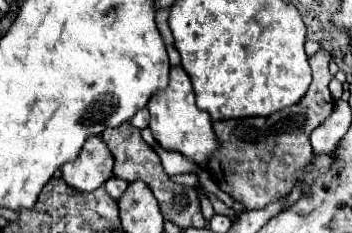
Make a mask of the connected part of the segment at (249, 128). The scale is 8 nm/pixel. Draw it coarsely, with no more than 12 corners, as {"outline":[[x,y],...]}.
{"outline":[[331,55],[297,105],[213,123],[209,173],[247,209],[289,195],[335,107]]}

